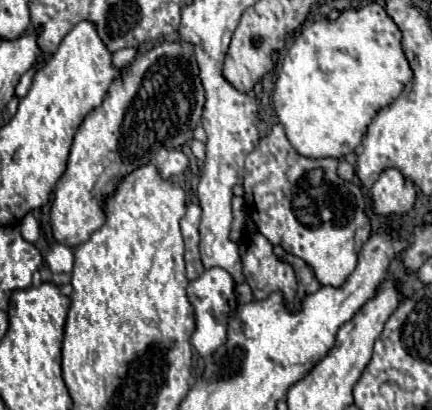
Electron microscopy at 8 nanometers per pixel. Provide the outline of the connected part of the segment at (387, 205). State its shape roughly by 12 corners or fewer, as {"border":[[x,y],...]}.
{"border":[[386,169],[372,187],[376,213],[402,215],[416,185]]}

